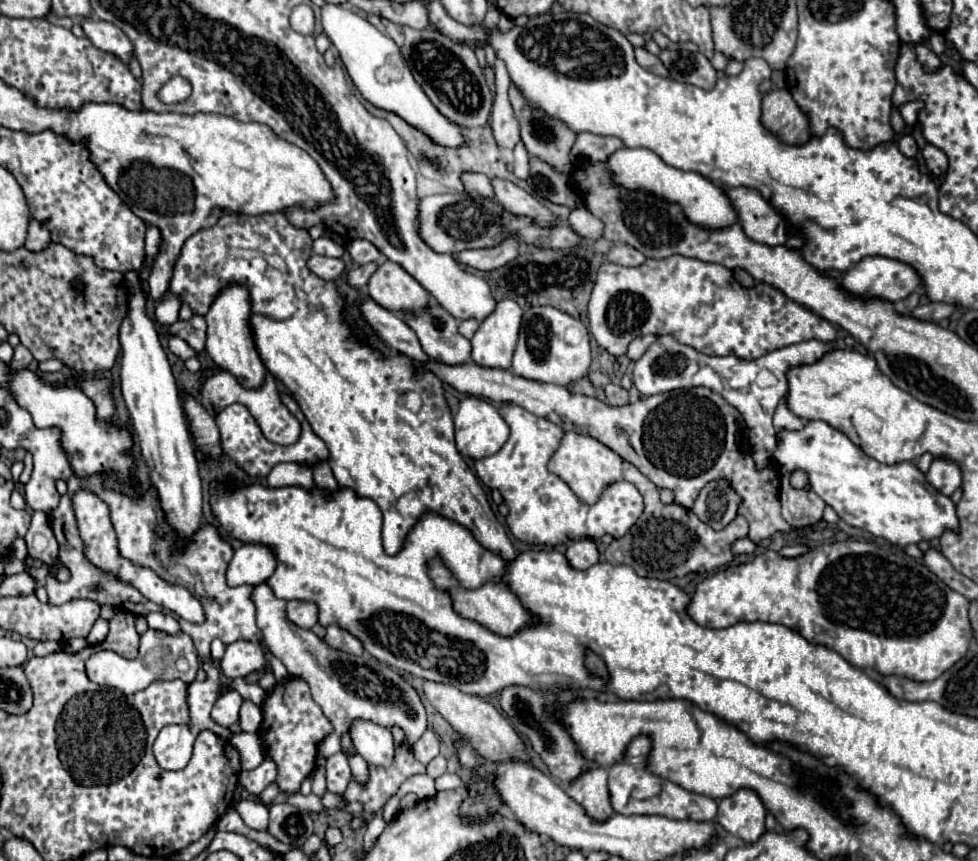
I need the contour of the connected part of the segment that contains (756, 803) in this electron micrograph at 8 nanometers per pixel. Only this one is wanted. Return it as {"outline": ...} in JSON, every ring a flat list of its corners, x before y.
{"outline":[[741,788,719,802,717,820,729,834,753,842,765,832,765,806,757,792]]}

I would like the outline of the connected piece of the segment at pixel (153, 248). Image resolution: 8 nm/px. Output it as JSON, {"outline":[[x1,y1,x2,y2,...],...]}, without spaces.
{"outline":[[147,228,147,236,145,236,145,264,149,266,149,260,153,260,153,252,157,252,157,228]]}

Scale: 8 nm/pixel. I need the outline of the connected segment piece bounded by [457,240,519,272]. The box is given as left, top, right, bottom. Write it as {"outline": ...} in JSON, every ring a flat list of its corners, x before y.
{"outline":[[505,240,505,244,497,248,485,248,485,250,465,250,457,254,457,262,463,266,469,266,473,270,489,272,495,268,505,266,509,260,517,256,519,244,513,244,513,240]]}

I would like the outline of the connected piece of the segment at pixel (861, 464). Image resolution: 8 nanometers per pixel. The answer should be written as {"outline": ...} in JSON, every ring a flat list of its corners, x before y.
{"outline":[[807,422,805,428,797,432,785,428,777,432,777,446,771,460,781,474,803,470,811,490,821,496,825,504,833,506,843,522,885,538,895,546,903,548,921,540,939,538,945,530,959,528,955,504,931,488,915,464,881,464,825,422]]}

